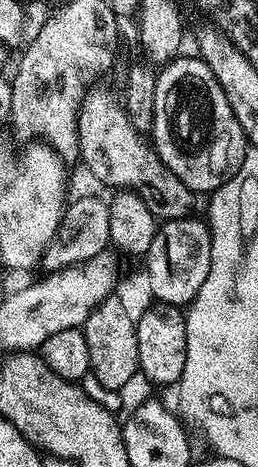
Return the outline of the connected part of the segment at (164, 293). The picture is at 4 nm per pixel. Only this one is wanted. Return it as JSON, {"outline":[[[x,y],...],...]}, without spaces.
{"outline":[[[189,214],[177,220],[163,221],[157,227],[146,255],[146,271],[150,276],[151,289],[155,299],[161,304],[191,304],[198,290],[202,290],[206,274],[210,274],[212,229],[203,219],[195,220],[194,217],[195,215]]]}

